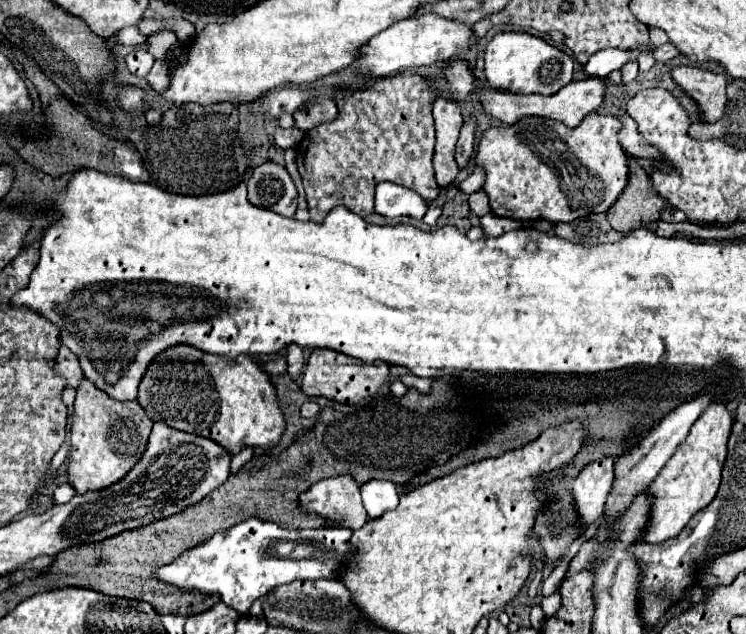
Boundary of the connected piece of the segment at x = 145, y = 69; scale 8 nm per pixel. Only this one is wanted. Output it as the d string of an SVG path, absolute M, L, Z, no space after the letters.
M145 50L131 52L125 57L129 71L138 77L146 77L154 62L155 58Z

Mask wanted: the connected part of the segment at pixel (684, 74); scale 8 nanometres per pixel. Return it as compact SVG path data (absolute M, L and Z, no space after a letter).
M676 65L672 69L672 77L690 97L698 101L706 123L716 123L724 115L728 103L726 97L728 81L722 73L702 69L702 67Z

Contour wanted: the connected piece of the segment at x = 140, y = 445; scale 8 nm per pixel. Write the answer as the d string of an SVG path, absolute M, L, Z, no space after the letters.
M82 377L72 413L72 457L66 477L76 493L104 489L122 479L142 457L152 429L152 421L138 401L112 401L112 397L90 383Z

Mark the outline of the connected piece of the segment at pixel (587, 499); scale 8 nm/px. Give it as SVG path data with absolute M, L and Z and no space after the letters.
M602 457L600 461L588 463L574 481L574 501L580 517L580 527L594 523L602 511L604 501L614 481L614 459Z

